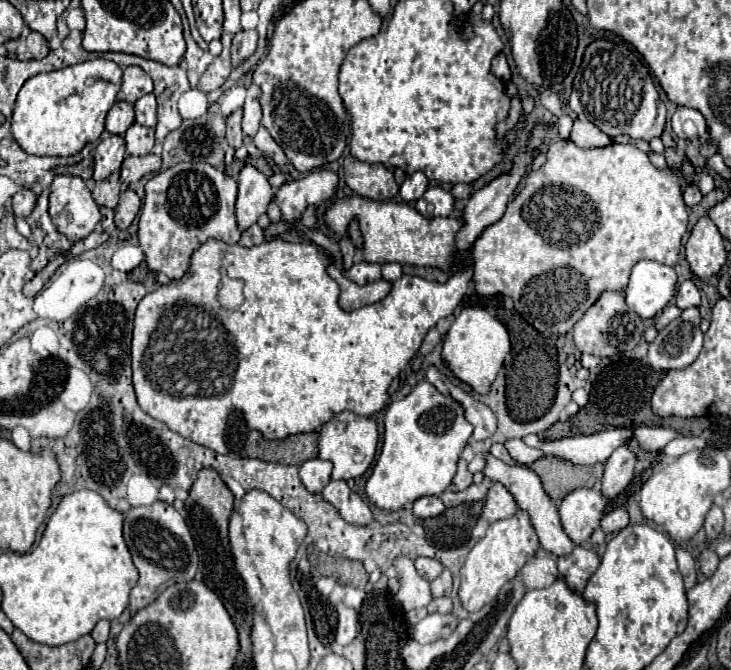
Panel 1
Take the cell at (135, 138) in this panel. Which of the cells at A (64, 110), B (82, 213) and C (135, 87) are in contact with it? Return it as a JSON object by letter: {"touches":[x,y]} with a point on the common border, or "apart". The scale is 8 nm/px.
{"A":"apart","B":"apart","C":"apart"}

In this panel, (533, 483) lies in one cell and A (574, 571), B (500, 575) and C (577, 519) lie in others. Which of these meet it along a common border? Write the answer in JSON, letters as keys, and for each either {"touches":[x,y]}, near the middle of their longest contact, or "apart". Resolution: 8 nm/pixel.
{"A":{"touches":[568,553]},"B":{"touches":[530,519]},"C":{"touches":[562,526]}}

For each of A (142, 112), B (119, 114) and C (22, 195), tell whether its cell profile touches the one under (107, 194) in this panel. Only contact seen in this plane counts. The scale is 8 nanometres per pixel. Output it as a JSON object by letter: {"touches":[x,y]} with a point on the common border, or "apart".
{"A":"apart","B":"apart","C":"apart"}

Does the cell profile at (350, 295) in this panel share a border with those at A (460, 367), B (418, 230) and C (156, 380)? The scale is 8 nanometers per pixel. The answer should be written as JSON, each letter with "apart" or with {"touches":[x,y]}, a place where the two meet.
{"A":"apart","B":"apart","C":{"touches":[340,293]}}

